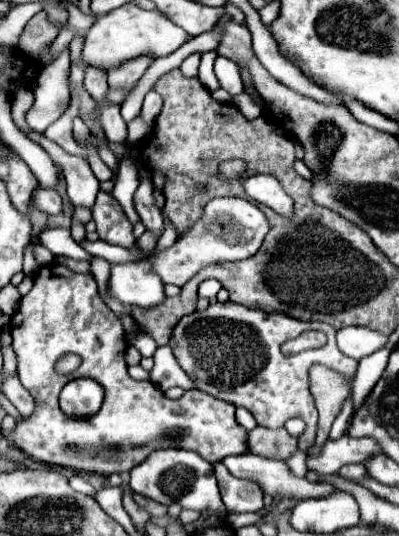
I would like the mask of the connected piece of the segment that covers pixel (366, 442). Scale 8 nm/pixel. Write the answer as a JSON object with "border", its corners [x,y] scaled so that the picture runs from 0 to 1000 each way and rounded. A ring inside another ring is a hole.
{"border":[[[860,812],[850,819],[825,819],[794,853],[769,853],[769,875],[784,875],[810,886],[845,882],[860,868],[915,864],[955,845],[960,838],[930,815],[885,819]]]}

